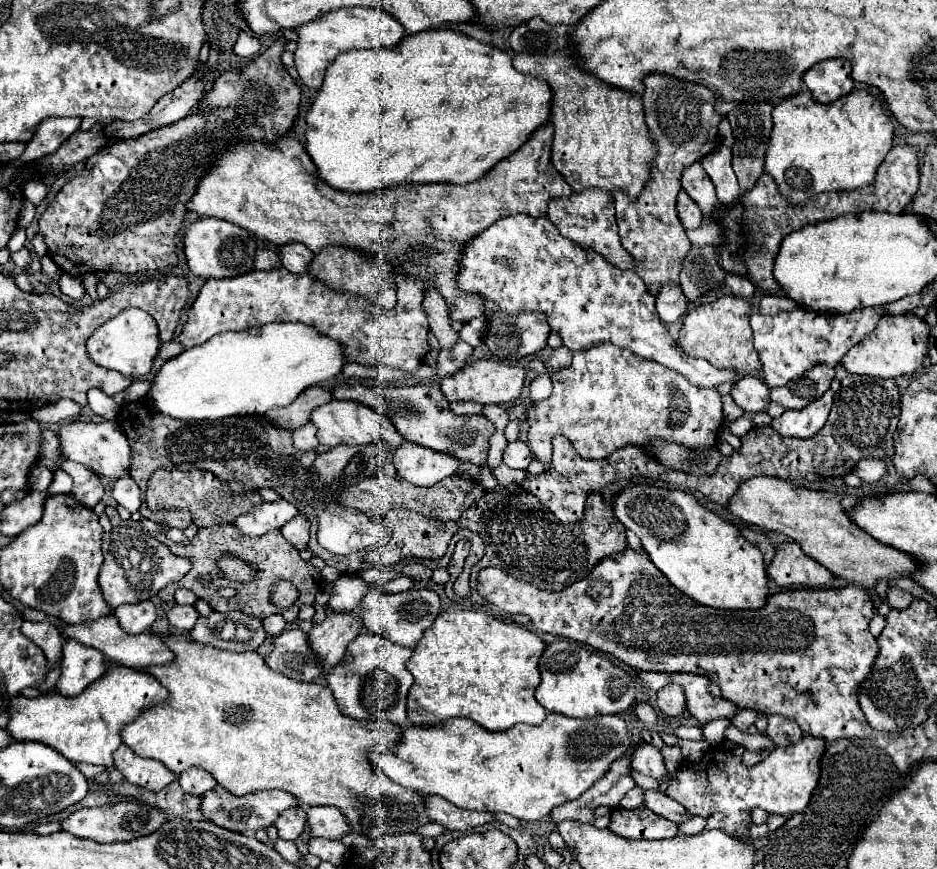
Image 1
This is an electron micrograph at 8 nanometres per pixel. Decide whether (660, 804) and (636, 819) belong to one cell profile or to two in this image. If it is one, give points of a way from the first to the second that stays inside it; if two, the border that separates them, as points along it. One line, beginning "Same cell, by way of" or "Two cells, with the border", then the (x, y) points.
Two cells, with the border (643, 805), (646, 809), (652, 810), (655, 814), (658, 814), (663, 818), (667, 818), (667, 820), (675, 822), (675, 824), (678, 825)

